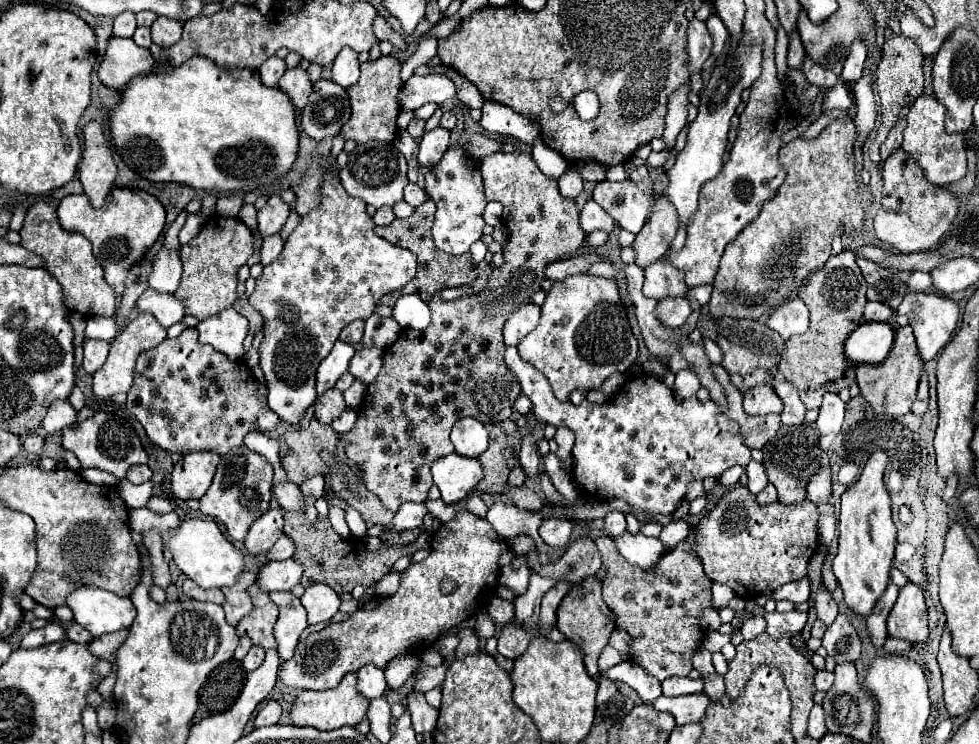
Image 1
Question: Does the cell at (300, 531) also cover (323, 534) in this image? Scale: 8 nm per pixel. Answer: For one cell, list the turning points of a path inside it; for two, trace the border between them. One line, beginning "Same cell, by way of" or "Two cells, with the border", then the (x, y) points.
Same cell, by way of (311, 535)

